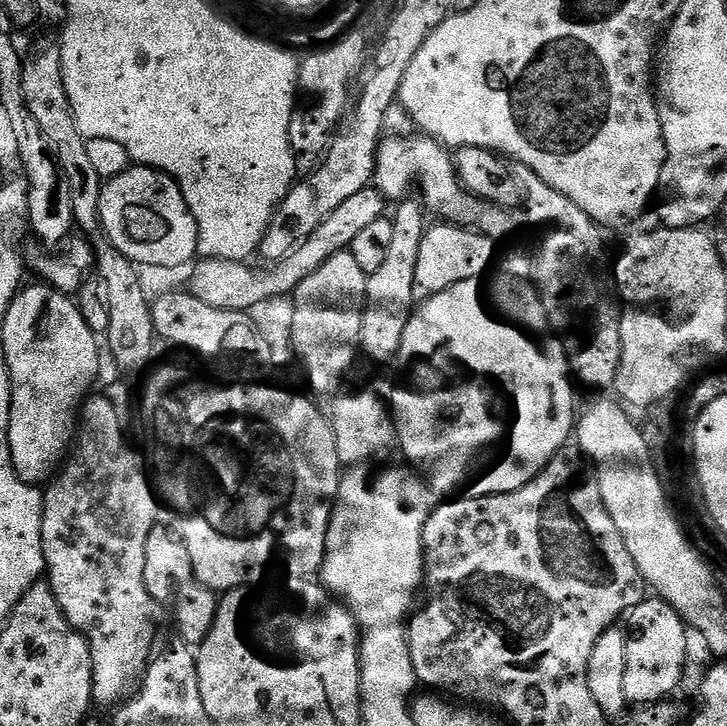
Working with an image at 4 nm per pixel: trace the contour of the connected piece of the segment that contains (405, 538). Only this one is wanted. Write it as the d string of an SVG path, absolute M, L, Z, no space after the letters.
M352 466L340 478L340 489L332 506L326 534L326 554L318 580L325 592L347 608L360 630L405 630L422 592L422 530L426 526L426 518L430 518L436 509L438 496L415 471L407 471L384 468L381 472L375 472L372 466Z

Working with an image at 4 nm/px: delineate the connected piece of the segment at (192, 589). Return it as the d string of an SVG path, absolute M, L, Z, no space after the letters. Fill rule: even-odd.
M157 524L146 540L145 573L143 584L150 596L161 605L168 606L178 630L179 640L190 648L199 647L208 636L209 628L216 617L217 595L197 582L189 551L175 527Z

